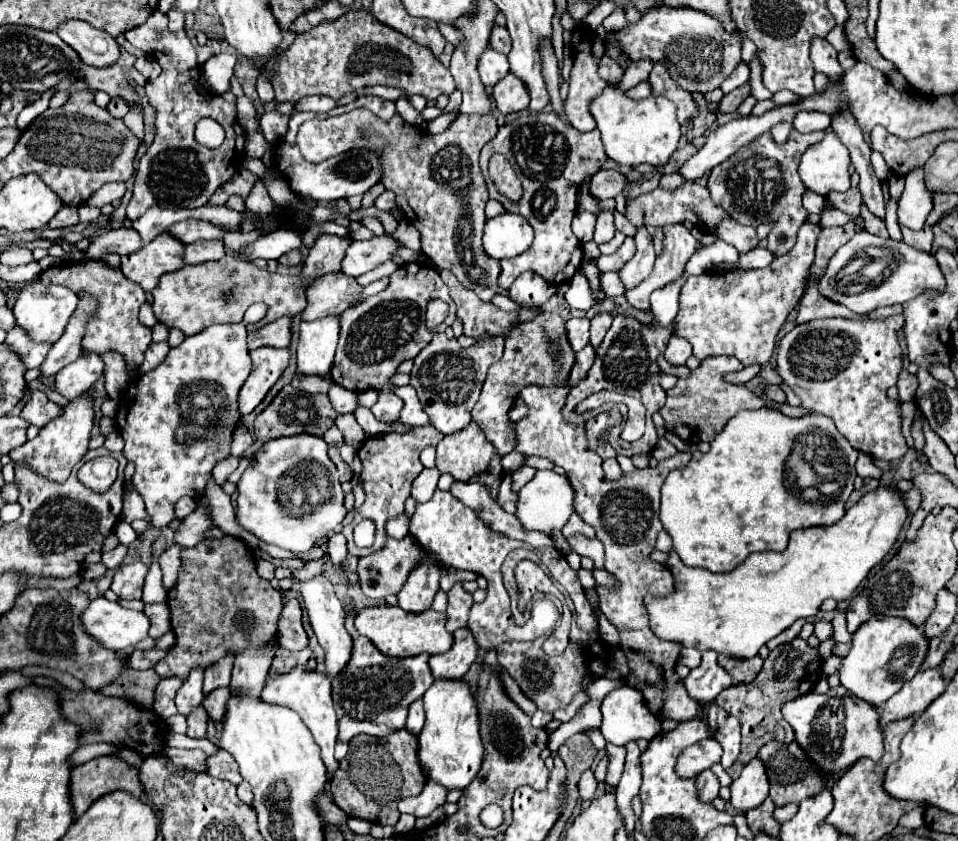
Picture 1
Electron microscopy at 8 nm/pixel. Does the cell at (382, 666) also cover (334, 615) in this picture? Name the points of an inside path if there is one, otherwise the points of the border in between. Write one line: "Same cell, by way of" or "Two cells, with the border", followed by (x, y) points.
Two cells, with the border (332, 683), (336, 683), (342, 676), (342, 673), (348, 668), (354, 652), (353, 637), (348, 633), (345, 626), (347, 613), (345, 612), (344, 605)

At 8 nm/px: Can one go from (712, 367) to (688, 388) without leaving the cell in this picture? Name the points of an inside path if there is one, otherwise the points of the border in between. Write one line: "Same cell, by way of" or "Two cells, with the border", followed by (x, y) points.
Same cell, by way of (705, 382)

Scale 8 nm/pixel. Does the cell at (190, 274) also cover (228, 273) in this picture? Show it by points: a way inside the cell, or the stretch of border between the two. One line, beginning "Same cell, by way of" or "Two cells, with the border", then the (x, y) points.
Same cell, by way of (209, 277)

